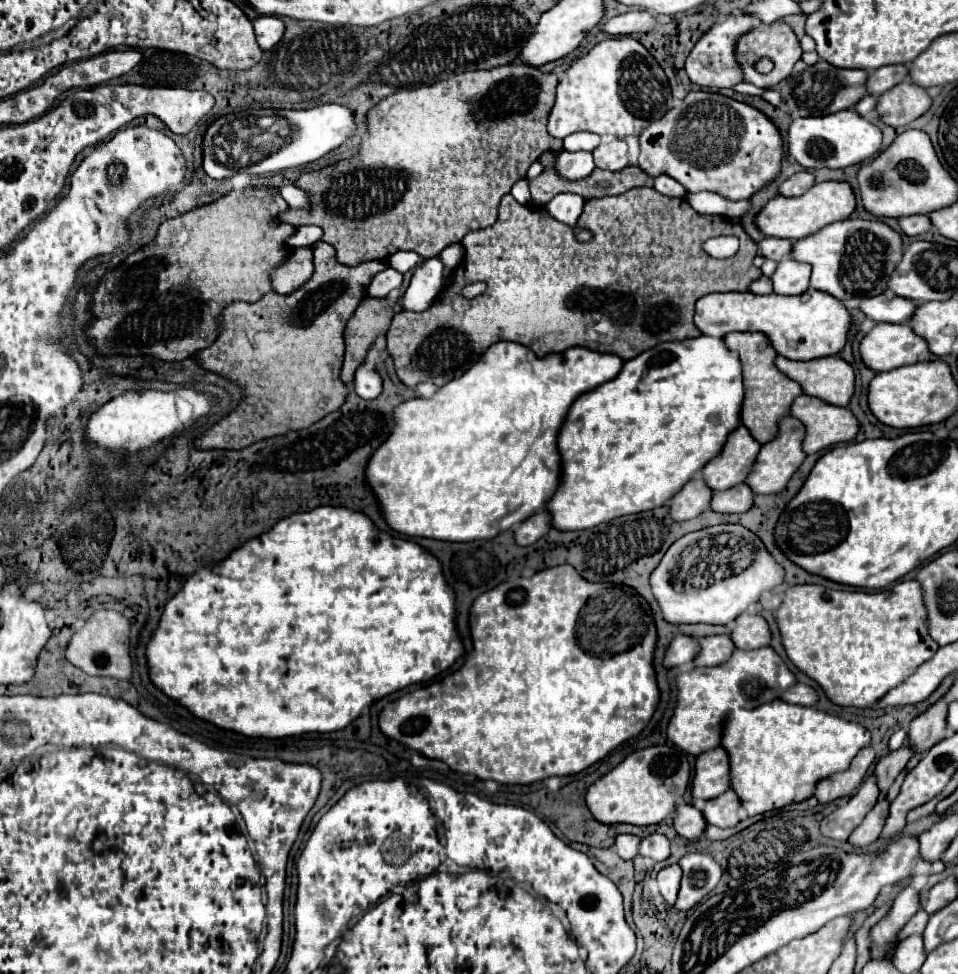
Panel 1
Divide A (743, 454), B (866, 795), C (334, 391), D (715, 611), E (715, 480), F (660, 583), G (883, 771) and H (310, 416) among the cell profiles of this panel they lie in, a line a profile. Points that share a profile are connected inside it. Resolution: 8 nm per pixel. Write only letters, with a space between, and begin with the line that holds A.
A E
B
C H
D F
G

